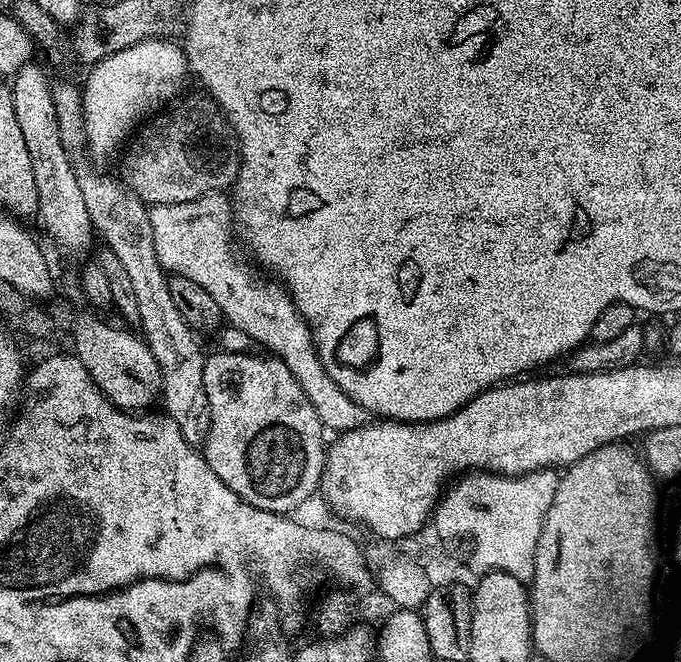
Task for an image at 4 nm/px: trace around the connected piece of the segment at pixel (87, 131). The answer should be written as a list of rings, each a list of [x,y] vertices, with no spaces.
[[[153,38],[102,58],[87,72],[80,97],[84,111],[83,139],[90,147],[104,152],[119,140],[127,141],[137,126],[143,125],[153,113],[175,101],[178,96],[176,91],[190,69],[183,47],[175,39]]]

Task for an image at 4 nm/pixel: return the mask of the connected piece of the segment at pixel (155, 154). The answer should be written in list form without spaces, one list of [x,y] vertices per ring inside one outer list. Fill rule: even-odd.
[[[207,94],[199,95],[177,99],[167,110],[153,115],[127,145],[122,180],[145,205],[188,202],[208,193],[219,193],[236,179],[240,169],[240,145],[215,100]]]

